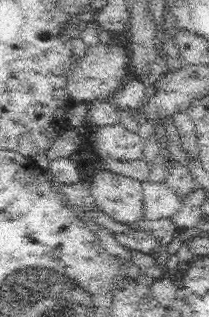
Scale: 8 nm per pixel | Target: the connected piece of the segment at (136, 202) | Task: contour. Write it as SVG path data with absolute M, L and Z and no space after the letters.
M99 170L87 186L99 210L126 224L143 218L142 184L138 179Z

